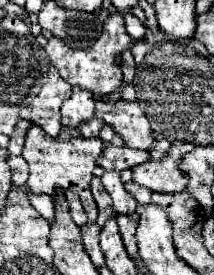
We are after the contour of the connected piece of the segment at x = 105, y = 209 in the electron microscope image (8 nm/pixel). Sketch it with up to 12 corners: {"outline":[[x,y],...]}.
{"outline":[[101,178],[91,180],[91,192],[99,208],[97,224],[103,226],[115,216],[111,198]]}

